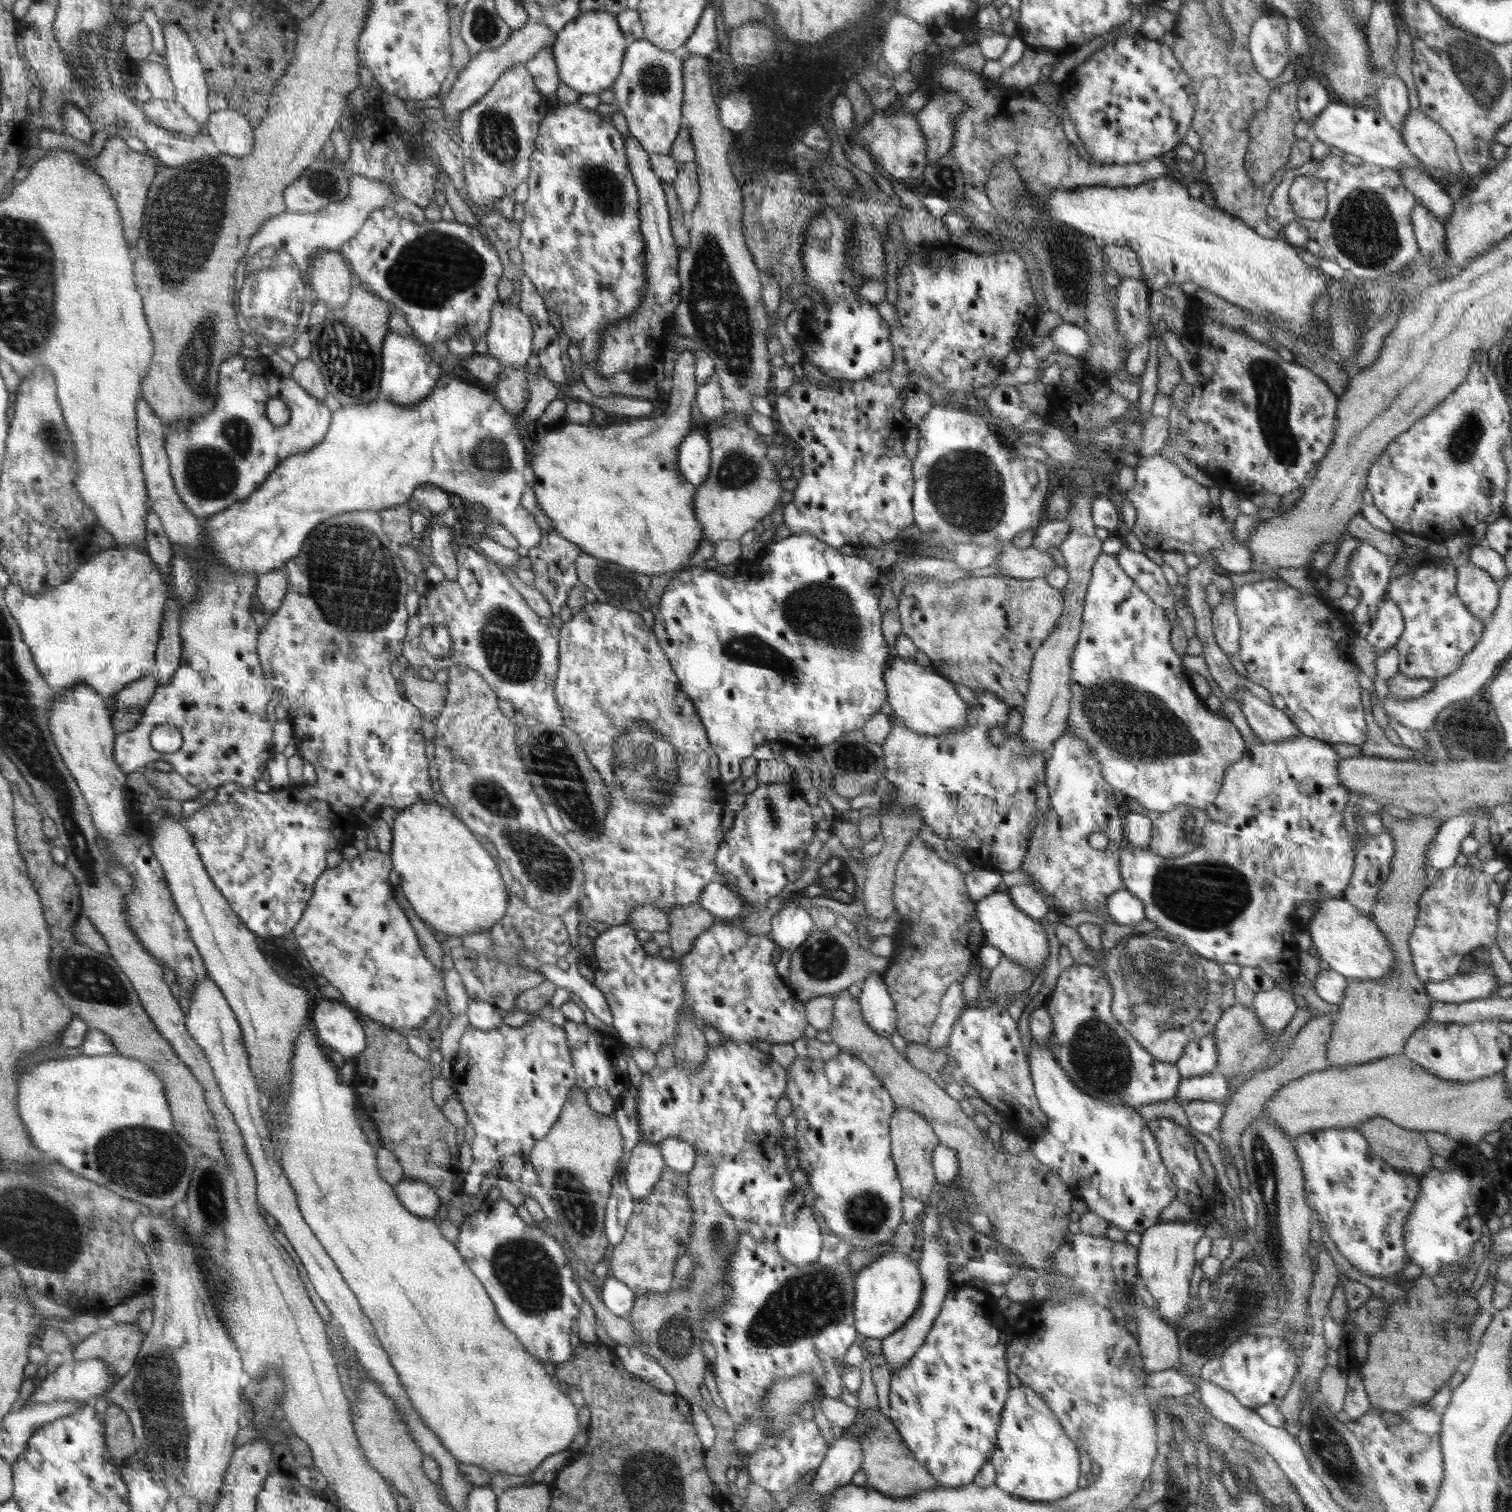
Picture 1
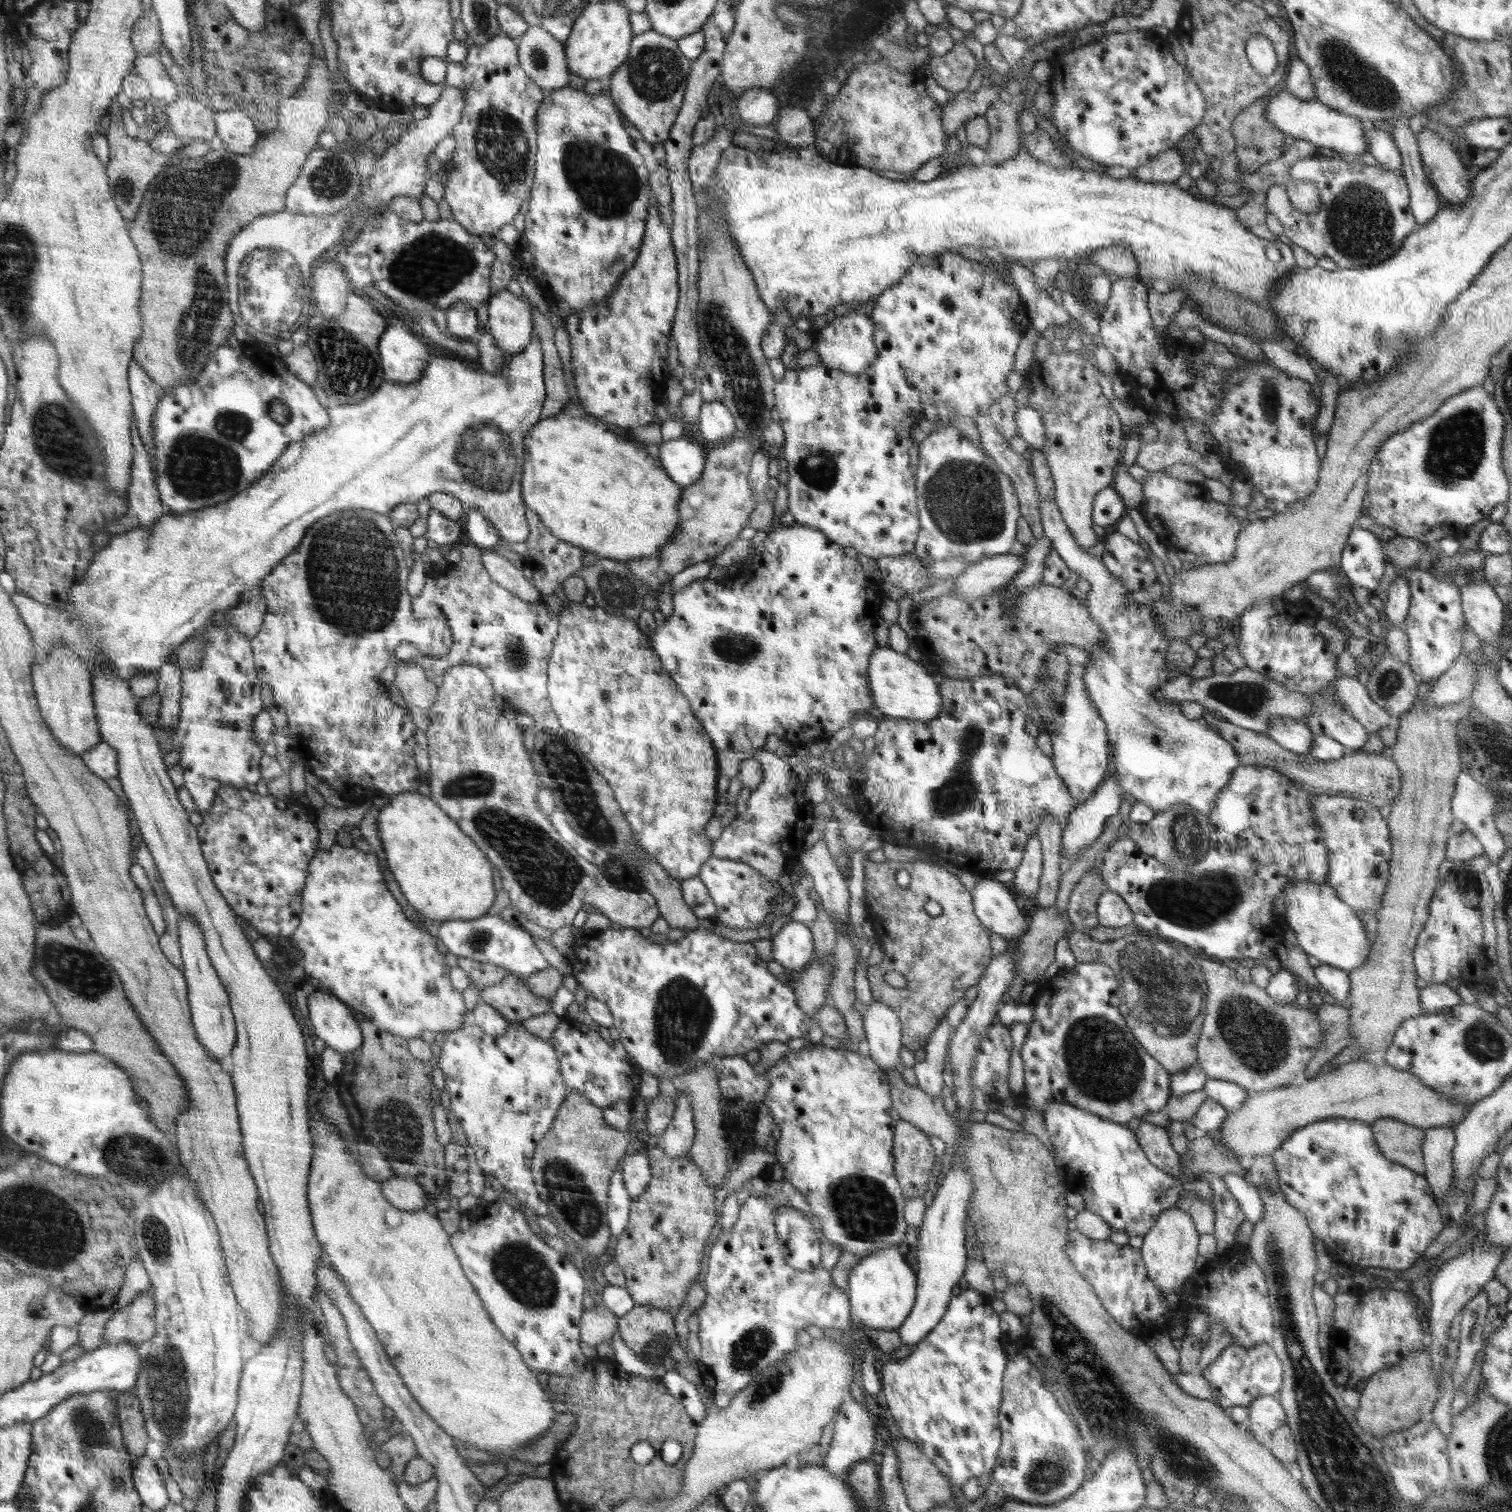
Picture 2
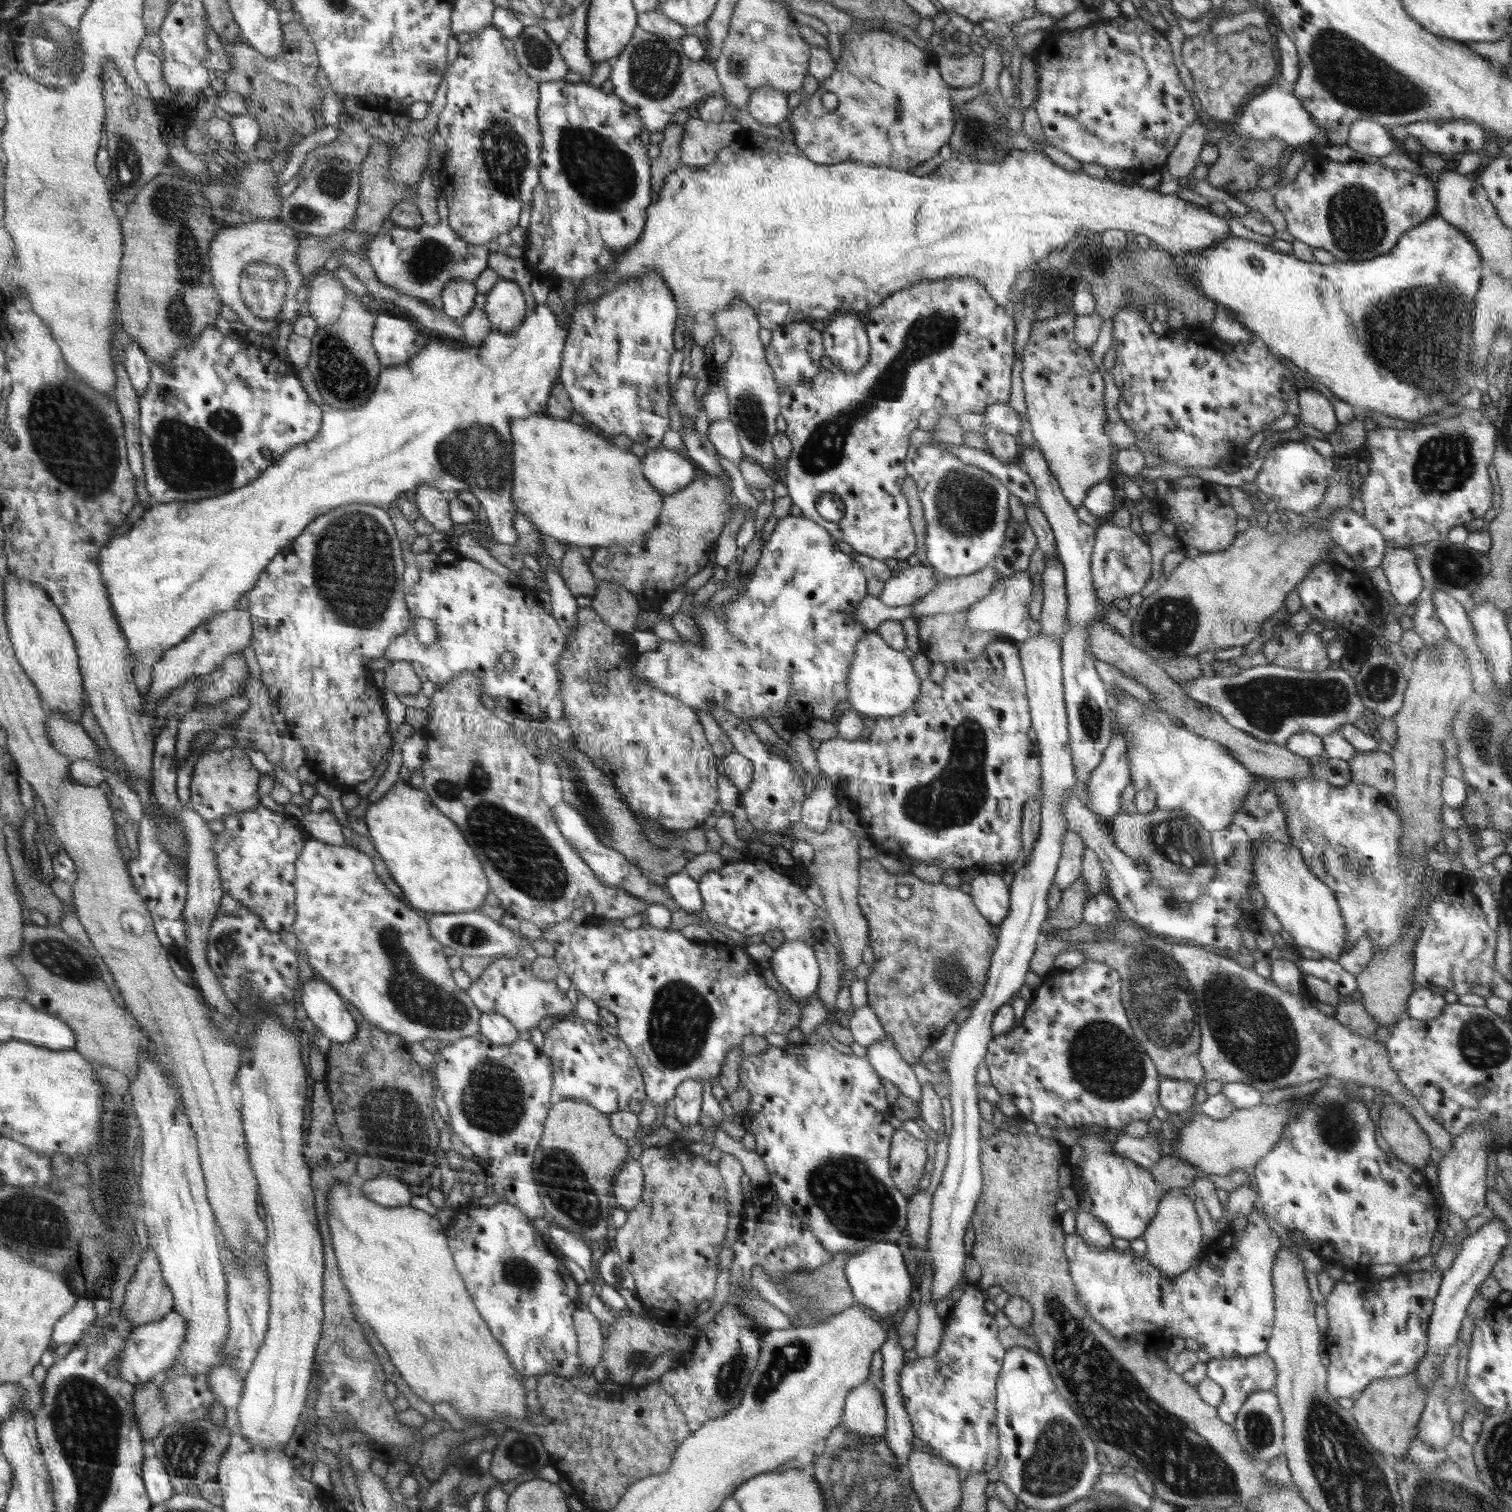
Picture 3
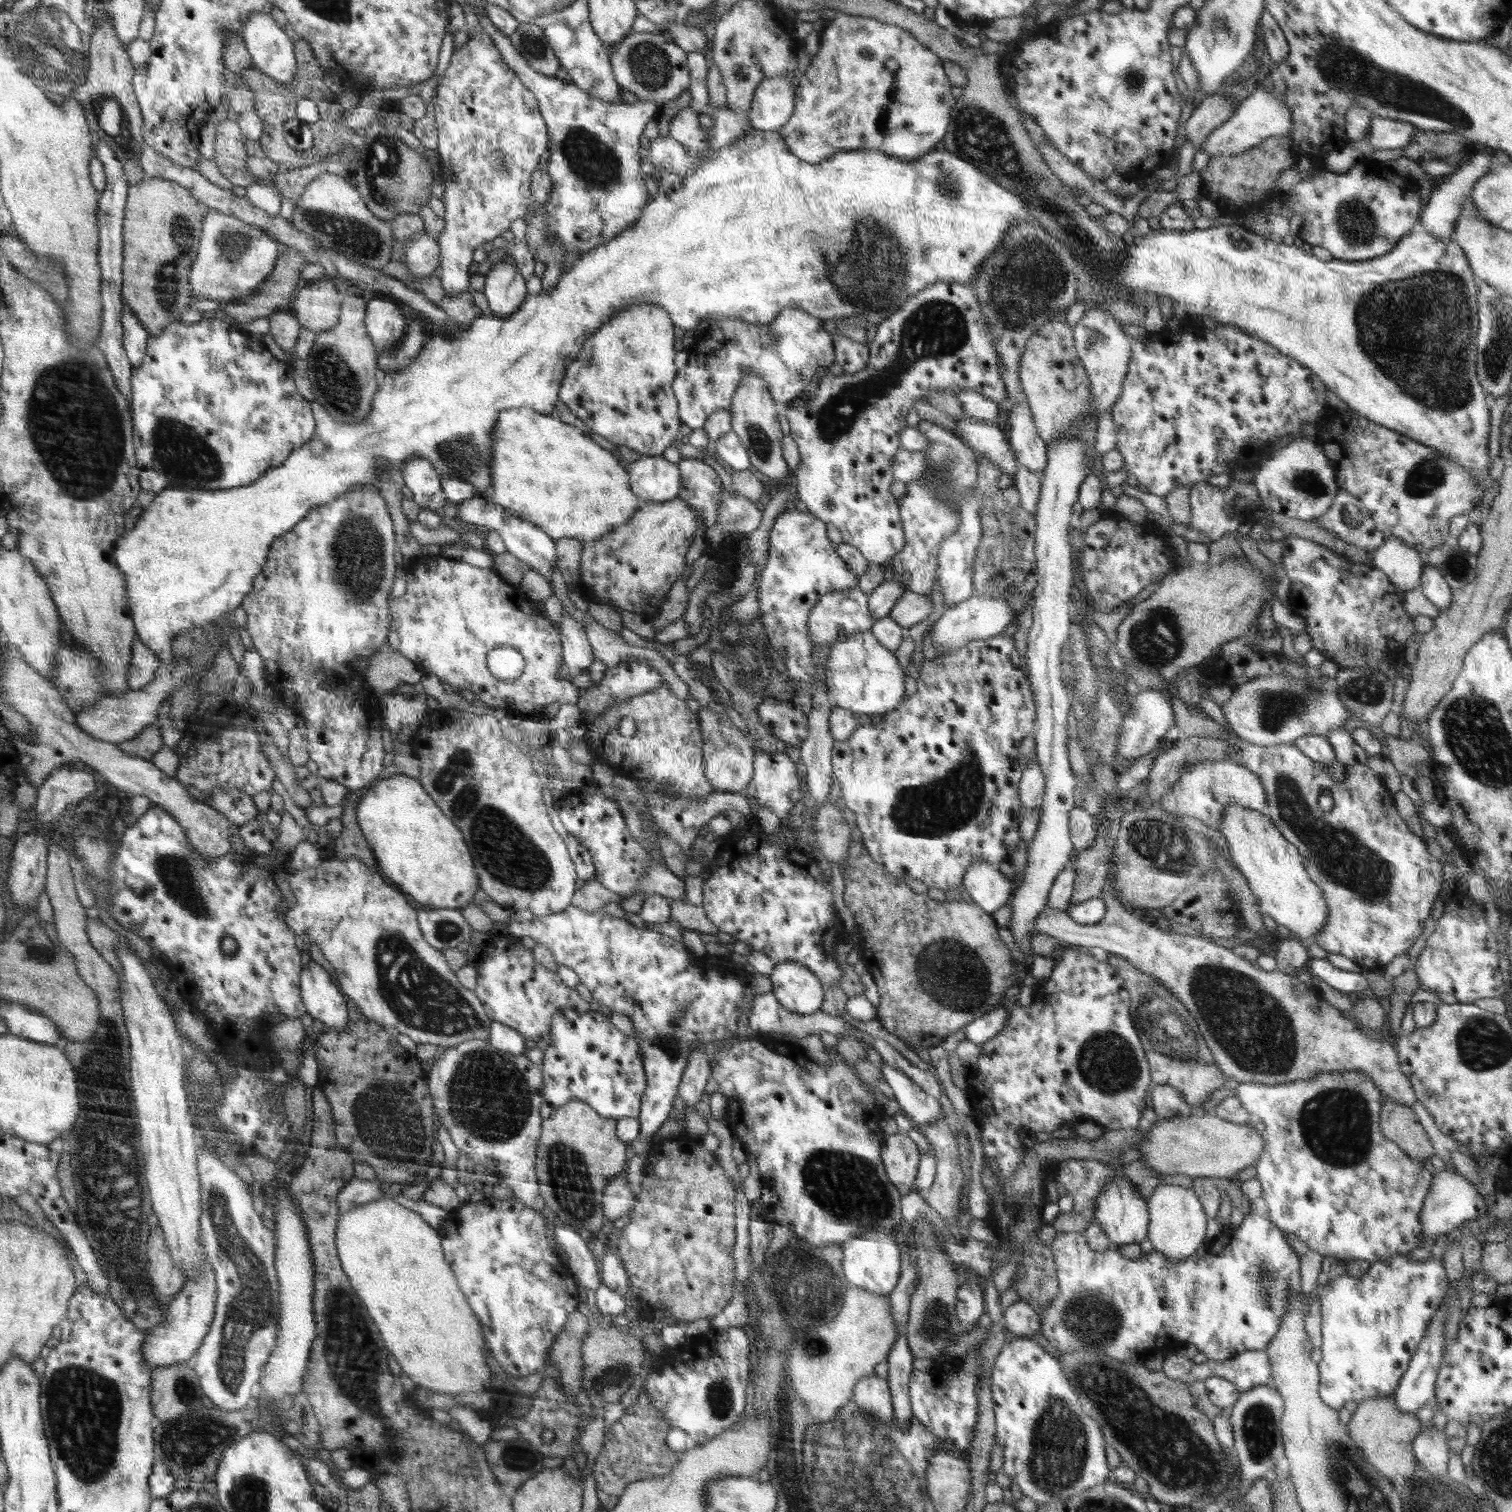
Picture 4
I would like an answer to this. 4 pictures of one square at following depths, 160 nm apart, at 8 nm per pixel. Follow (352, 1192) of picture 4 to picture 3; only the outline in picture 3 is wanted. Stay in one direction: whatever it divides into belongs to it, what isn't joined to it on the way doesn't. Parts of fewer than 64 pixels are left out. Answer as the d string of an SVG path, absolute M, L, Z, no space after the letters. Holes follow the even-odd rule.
M385 1174L365 1181L361 1189L368 1198L388 1207L408 1206L413 1195L402 1179Z

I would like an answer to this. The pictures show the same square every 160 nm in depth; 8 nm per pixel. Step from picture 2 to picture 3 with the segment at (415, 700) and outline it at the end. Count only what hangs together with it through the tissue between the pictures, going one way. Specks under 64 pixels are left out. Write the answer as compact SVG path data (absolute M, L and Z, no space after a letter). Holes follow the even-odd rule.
M391 662L387 667L381 667L384 672L384 686L387 691L398 696L416 695L422 686L422 680L416 676L408 662Z

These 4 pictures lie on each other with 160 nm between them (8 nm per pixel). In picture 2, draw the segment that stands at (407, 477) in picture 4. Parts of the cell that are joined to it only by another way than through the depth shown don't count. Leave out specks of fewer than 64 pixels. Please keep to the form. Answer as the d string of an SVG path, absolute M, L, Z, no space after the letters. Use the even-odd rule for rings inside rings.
M430 509L427 518L427 532L425 537L436 547L454 545L464 538L464 529L458 521L452 521L440 514L439 510Z

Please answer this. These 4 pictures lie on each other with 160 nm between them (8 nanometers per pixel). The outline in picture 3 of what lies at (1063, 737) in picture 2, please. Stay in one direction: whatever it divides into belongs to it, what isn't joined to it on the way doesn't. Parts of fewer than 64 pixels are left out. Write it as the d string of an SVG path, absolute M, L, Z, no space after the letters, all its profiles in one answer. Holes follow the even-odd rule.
M1030 447L1029 449L1020 448L1018 462L1020 465L1025 466L1025 471L1032 479L1035 486L1037 502L1039 502L1040 510L1044 514L1047 522L1052 528L1060 563L1064 567L1064 590L1067 599L1067 629L1061 638L1061 660L1063 672L1063 687L1064 698L1067 710L1068 730L1069 730L1069 745L1072 753L1072 762L1074 763L1075 777L1078 782L1088 780L1092 770L1094 770L1101 761L1104 749L1108 746L1113 735L1114 724L1110 720L1111 707L1108 705L1110 693L1108 688L1103 683L1100 673L1094 666L1094 656L1088 650L1089 644L1087 636L1089 636L1089 626L1095 621L1097 615L1097 597L1093 590L1093 577L1091 573L1091 554L1095 542L1095 529L1088 524L1084 524L1077 515L1076 509L1066 500L1062 494L1060 485L1054 478L1052 471L1049 469L1048 463L1039 451L1039 448Z

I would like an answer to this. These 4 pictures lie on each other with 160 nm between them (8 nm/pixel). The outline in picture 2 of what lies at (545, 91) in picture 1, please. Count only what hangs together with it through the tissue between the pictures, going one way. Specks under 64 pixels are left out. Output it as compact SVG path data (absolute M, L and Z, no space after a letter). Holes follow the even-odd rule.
M530 26L517 43L520 67L536 84L550 92L569 85L564 47L546 30Z

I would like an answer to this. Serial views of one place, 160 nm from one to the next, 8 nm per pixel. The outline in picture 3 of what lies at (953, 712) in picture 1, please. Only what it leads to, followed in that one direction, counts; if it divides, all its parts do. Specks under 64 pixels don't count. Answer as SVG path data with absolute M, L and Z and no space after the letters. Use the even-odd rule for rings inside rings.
M870 632L858 642L857 657L848 674L848 707L870 719L904 714L915 705L921 679L914 673L911 660L902 651L893 650L877 632Z

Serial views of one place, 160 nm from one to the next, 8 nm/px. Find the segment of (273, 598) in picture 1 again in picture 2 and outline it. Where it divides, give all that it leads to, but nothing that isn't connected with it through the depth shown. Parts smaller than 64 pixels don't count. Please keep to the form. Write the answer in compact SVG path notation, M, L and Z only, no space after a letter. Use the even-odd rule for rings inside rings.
M255 590L249 602L241 602L236 607L228 610L227 618L235 630L242 631L248 638L259 633L263 623L264 613L267 611L266 601L262 593Z

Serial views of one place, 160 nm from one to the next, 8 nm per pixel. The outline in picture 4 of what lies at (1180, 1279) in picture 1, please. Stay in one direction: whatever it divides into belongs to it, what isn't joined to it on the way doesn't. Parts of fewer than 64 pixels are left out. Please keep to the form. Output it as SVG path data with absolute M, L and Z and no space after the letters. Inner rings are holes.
M1166 1181L1158 1185L1146 1201L1149 1214L1148 1240L1155 1250L1161 1252L1169 1261L1182 1261L1183 1258L1194 1254L1196 1249L1205 1243L1208 1216L1194 1189L1172 1185Z

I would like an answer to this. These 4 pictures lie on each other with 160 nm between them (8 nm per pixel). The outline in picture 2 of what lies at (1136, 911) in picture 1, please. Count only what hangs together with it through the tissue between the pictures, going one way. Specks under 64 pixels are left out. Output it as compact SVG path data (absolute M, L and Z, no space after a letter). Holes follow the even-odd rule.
M1111 890L1102 891L1096 908L1096 916L1100 926L1120 928L1133 924L1132 911L1124 899Z

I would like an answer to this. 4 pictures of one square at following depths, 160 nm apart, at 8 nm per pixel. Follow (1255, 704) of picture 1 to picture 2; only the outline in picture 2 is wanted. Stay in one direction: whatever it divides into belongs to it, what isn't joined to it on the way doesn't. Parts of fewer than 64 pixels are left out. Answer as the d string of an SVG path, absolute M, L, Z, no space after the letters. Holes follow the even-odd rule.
M1279 716L1271 718L1266 732L1282 748L1298 754L1308 754L1314 734L1302 719Z

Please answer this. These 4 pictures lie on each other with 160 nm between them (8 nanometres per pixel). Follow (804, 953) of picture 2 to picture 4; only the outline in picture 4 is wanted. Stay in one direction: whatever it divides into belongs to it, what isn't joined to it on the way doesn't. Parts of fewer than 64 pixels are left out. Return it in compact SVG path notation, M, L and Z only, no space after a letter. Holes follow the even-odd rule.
M795 960L786 961L775 966L769 977L772 995L786 1011L802 1015L822 1009L826 992L810 967Z

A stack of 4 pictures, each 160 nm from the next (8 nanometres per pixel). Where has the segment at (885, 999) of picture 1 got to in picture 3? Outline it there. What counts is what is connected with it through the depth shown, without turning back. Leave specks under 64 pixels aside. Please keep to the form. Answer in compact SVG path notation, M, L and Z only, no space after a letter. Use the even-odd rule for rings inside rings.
M888 1037L867 1048L867 1058L872 1069L882 1078L889 1080L899 1088L900 1094L913 1102L921 1100L921 1084L918 1082L913 1067L908 1065L894 1047L894 1041Z

